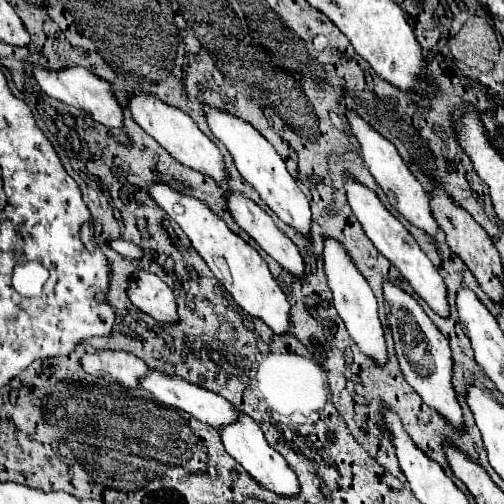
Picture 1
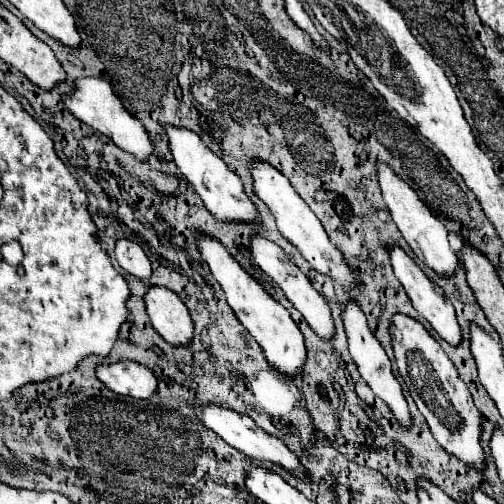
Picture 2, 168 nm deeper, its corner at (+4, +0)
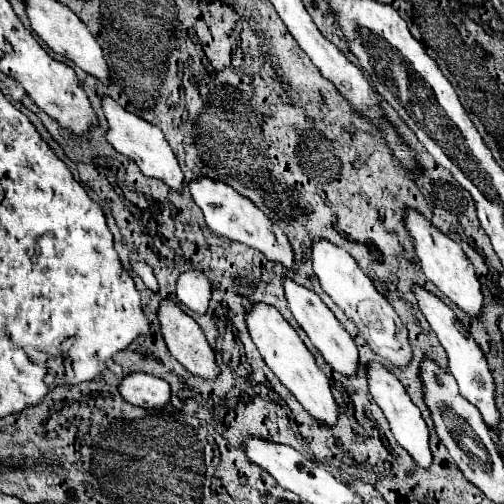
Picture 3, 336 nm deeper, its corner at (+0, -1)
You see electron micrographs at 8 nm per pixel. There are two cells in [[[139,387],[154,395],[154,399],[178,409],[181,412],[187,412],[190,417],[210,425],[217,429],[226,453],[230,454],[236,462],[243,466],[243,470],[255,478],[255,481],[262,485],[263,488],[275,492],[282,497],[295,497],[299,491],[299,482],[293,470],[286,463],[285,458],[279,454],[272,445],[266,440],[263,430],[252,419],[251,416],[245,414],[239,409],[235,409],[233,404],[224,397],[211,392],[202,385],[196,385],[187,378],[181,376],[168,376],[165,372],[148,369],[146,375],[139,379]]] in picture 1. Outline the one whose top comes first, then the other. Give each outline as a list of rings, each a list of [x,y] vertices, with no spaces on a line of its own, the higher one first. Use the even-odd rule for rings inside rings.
[[[152,368],[151,370],[148,369],[146,375],[140,377],[139,387],[154,395],[154,399],[161,402],[161,404],[178,409],[181,412],[187,412],[190,417],[203,422],[203,424],[210,425],[214,429],[218,429],[224,425],[230,425],[232,422],[237,421],[235,407],[233,407],[231,402],[225,400],[219,394],[203,388],[202,385],[196,385],[190,382],[187,378],[178,375],[168,376],[166,371],[160,372],[160,370]]]
[[[235,409],[237,421],[217,429],[226,453],[230,454],[236,462],[243,466],[243,470],[255,478],[263,488],[275,492],[282,497],[295,497],[299,491],[299,482],[293,470],[286,463],[285,458],[279,454],[266,440],[263,430],[252,419],[239,409]]]

